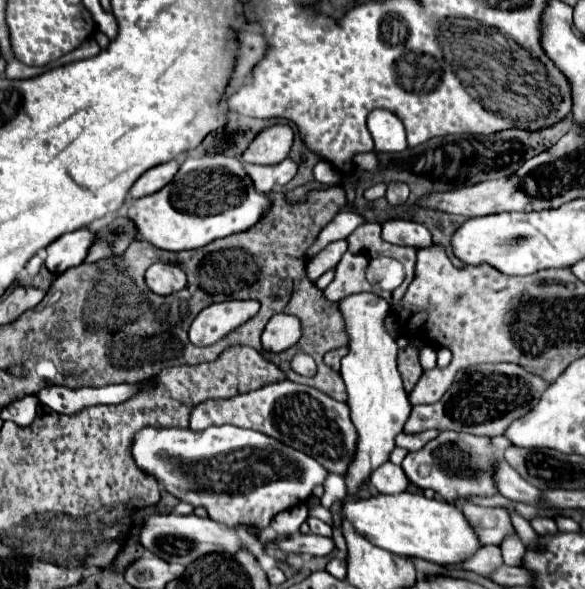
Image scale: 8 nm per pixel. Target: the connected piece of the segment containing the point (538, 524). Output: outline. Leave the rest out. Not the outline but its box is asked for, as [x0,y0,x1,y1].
[530,517,558,535]

